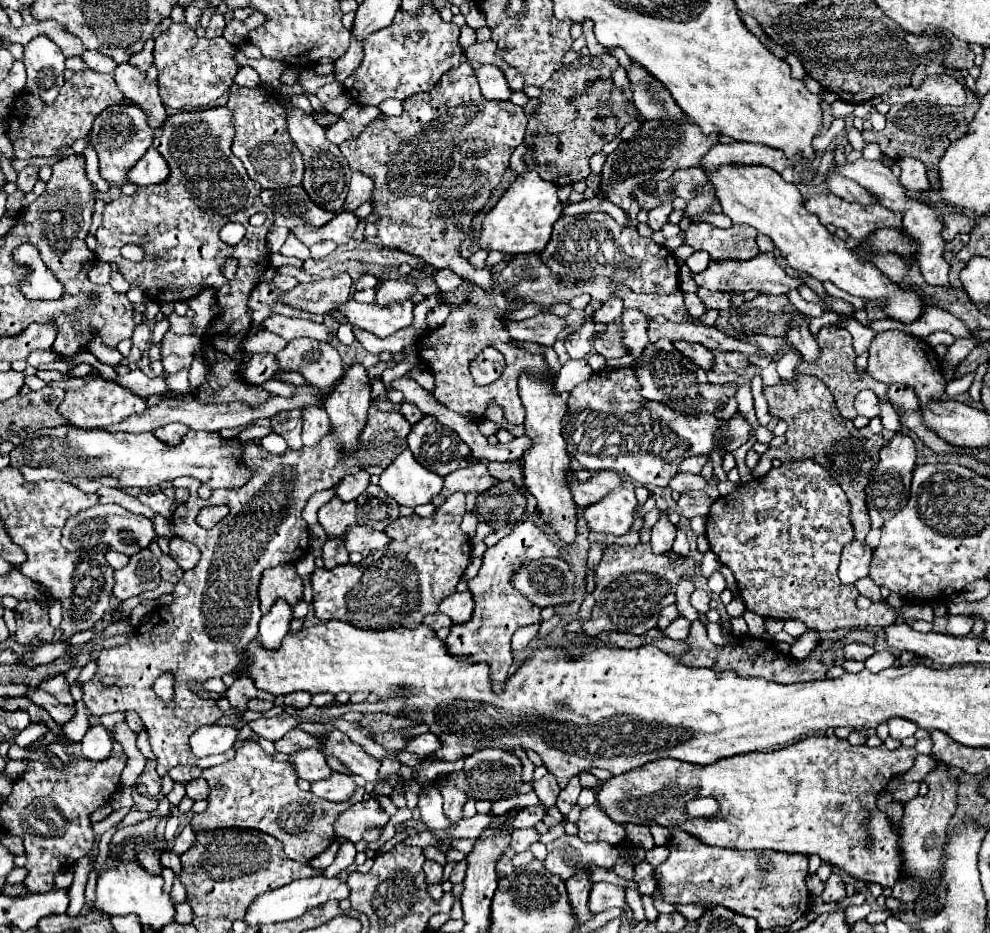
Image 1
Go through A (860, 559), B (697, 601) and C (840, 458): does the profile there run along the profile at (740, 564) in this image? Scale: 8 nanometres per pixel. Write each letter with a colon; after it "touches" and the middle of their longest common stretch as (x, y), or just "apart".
A: touches (839, 566)
B: apart
C: touches (835, 481)

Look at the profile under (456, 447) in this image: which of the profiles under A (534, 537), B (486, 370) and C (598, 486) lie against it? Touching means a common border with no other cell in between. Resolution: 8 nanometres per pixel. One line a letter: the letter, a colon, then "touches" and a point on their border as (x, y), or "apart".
A: apart
B: apart
C: apart

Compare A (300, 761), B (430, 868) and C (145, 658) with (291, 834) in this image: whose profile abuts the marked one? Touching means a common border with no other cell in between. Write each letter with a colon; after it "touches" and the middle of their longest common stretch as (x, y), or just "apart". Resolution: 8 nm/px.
A: touches (294, 768)
B: apart
C: touches (221, 763)

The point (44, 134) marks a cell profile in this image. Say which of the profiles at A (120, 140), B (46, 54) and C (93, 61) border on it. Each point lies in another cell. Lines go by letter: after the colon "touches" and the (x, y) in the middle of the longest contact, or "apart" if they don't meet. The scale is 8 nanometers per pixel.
A: touches (100, 113)
B: touches (42, 99)
C: touches (100, 71)

